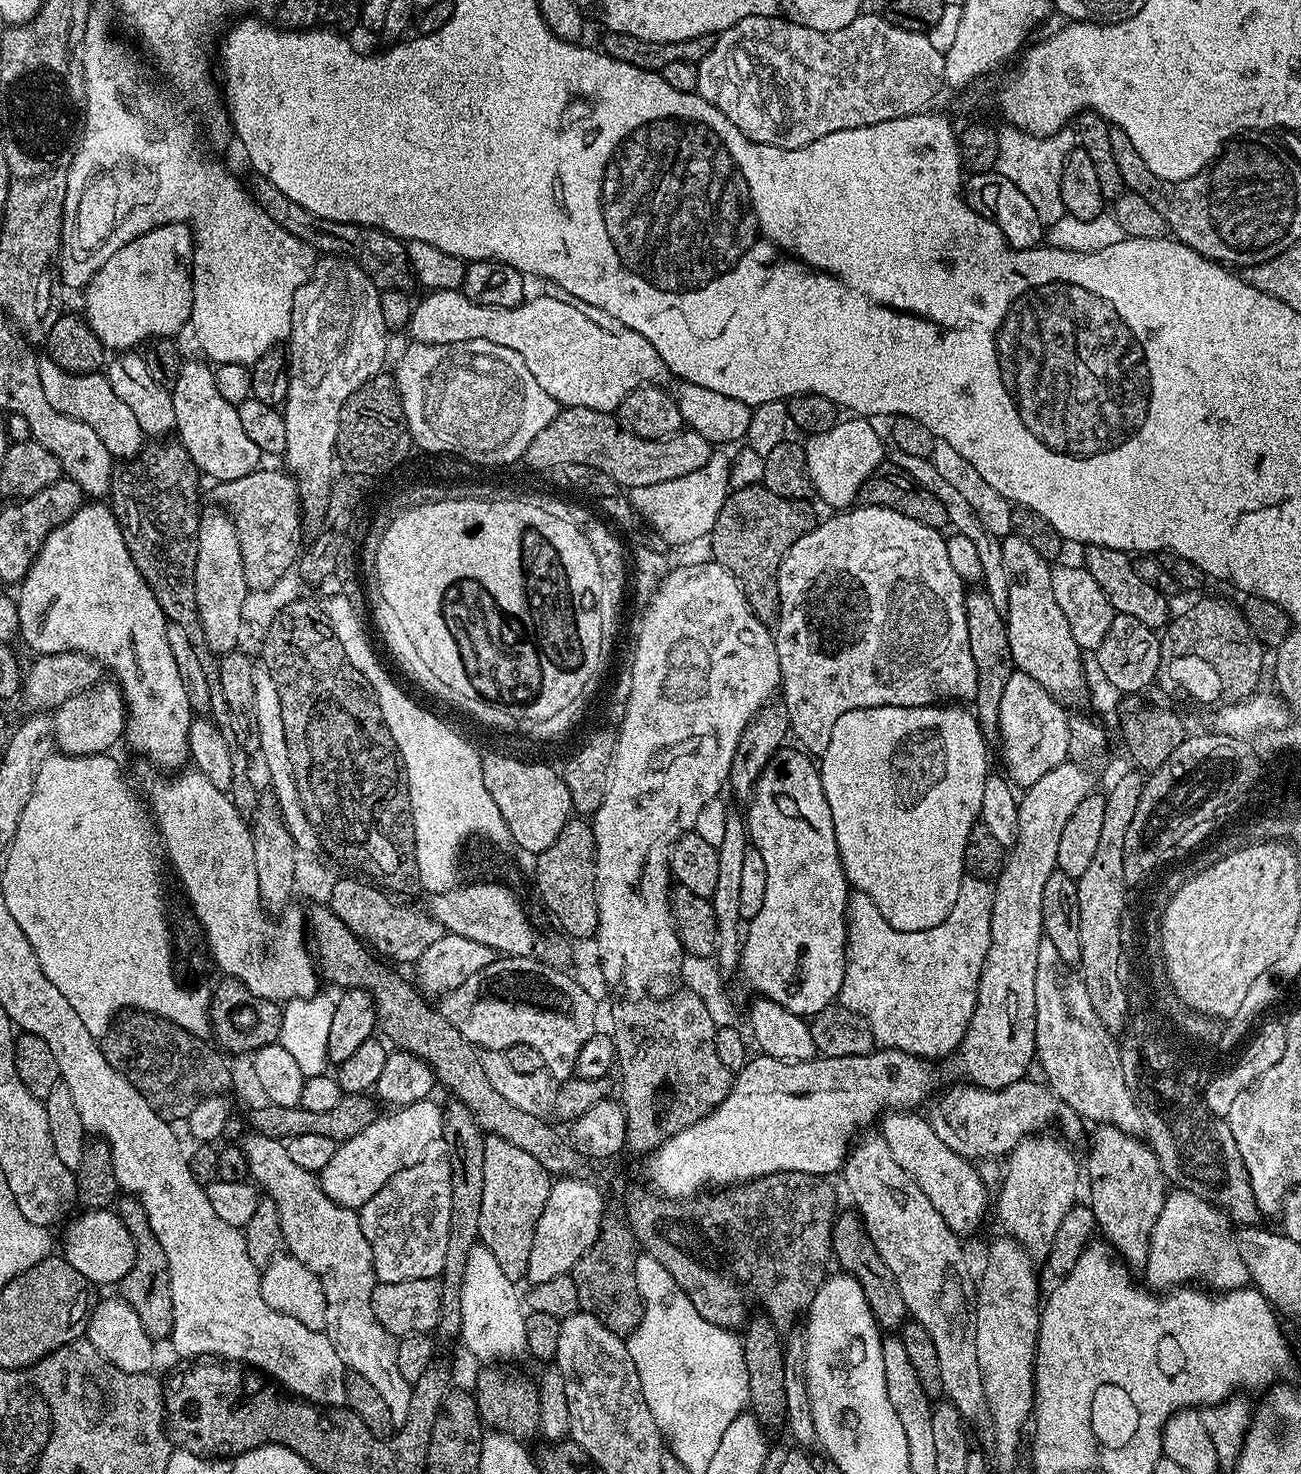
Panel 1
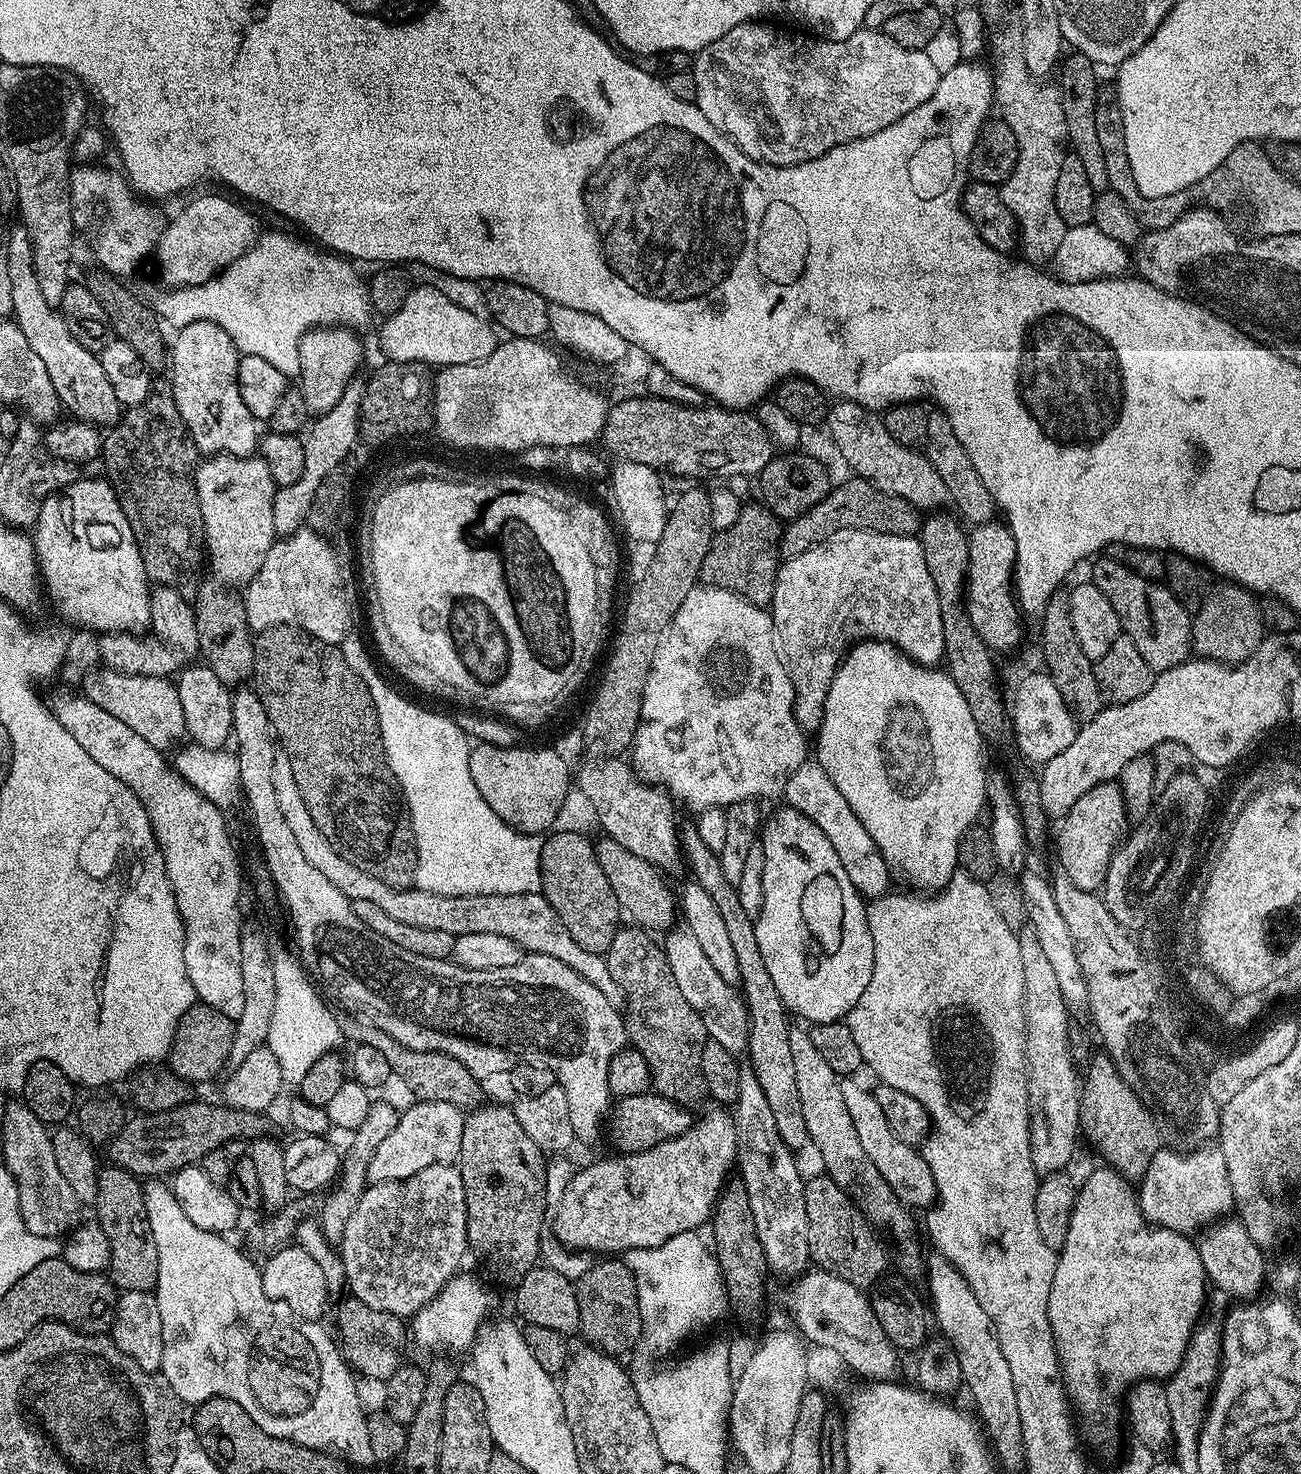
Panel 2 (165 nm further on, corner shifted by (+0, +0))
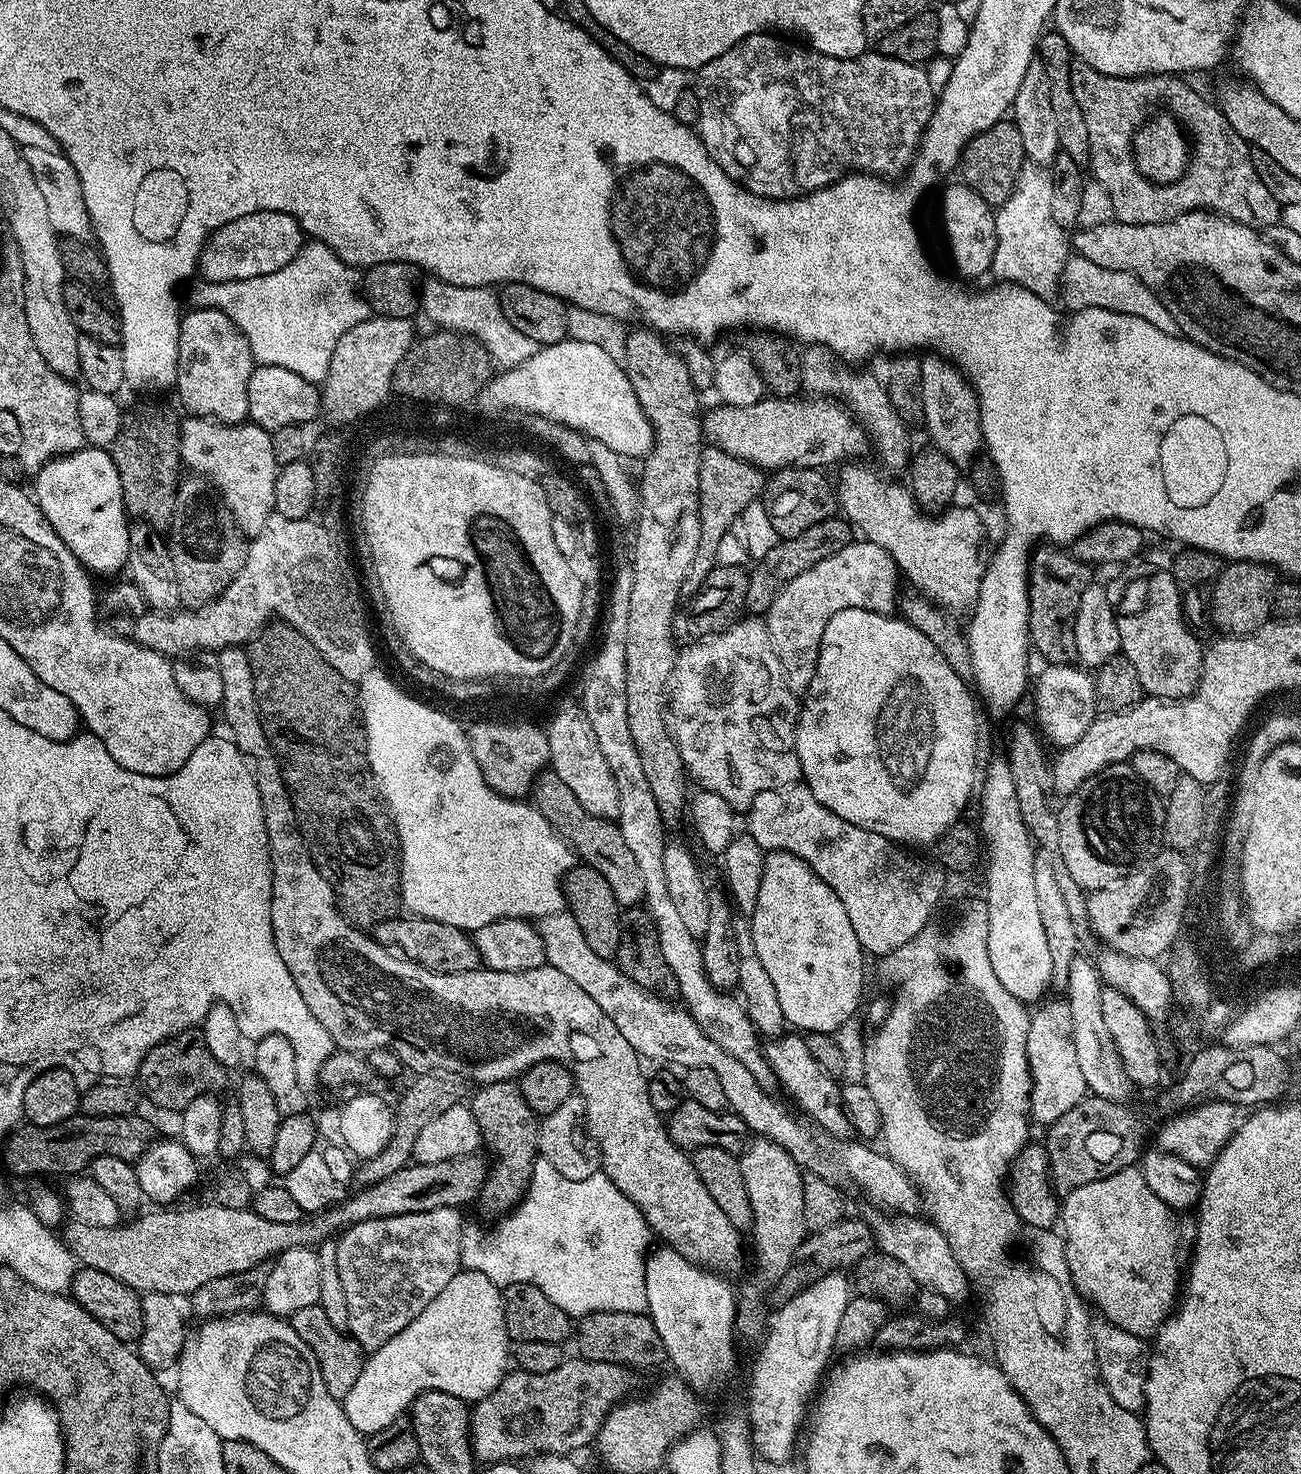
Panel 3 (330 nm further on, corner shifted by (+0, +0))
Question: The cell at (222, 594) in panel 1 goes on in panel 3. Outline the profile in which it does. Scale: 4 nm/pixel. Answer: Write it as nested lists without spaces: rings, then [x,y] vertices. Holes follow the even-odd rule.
[[[185,415],[180,421],[180,459],[193,473],[203,474],[232,512],[234,522],[251,538],[274,514],[274,482],[278,465],[274,458],[272,433],[257,424],[217,424],[207,416]]]

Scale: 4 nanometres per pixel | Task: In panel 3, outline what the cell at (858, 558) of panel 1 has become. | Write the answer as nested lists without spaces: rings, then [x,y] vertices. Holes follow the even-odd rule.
[[[860,538],[822,558],[822,562],[810,566],[810,570],[798,574],[798,578],[794,578],[777,594],[768,607],[766,623],[776,656],[784,669],[784,680],[791,692],[803,694],[810,686],[826,622],[830,622],[838,610],[861,608],[885,614],[897,611],[896,576],[898,580],[898,569],[890,554],[882,550],[882,546]]]

